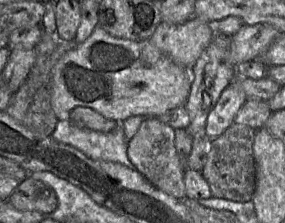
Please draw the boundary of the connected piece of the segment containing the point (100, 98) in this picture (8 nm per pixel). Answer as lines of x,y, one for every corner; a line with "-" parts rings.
97,25
91,35
83,42
73,44
62,57
57,61
51,73
49,89
51,94
51,105
57,120
70,120
70,112
78,106
89,107
100,113
103,117
114,120
121,124
131,116
160,116
167,110
184,105
190,92
190,69
174,62
169,56
161,52
150,40
133,41
128,39
116,38
106,32
100,25

